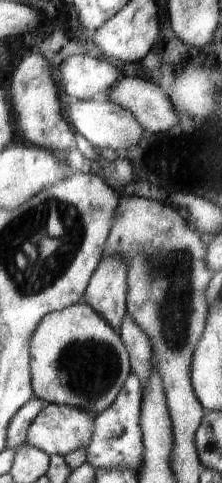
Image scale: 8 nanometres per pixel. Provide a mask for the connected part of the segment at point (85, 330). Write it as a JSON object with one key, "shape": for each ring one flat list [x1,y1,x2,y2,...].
{"shape":[[87,303,68,306,43,318,30,341,30,361,37,398,77,407,95,417,114,404,132,371,121,335]]}

